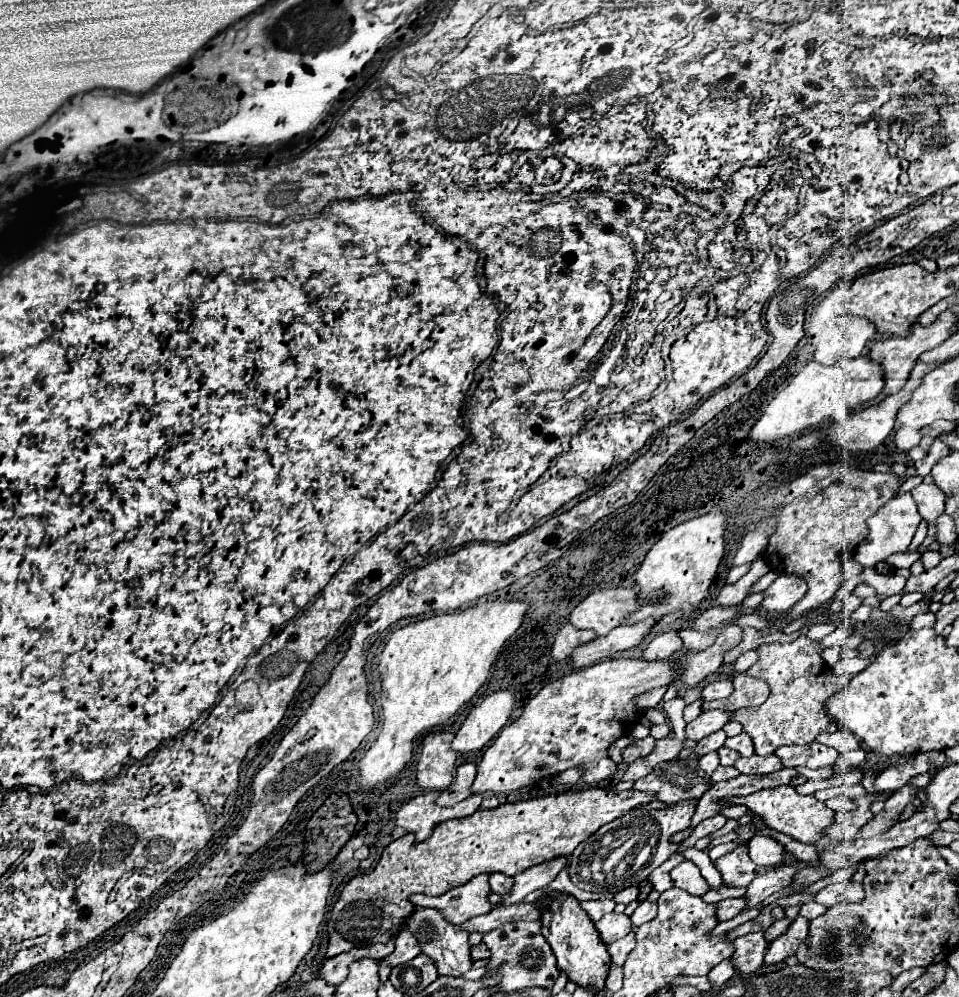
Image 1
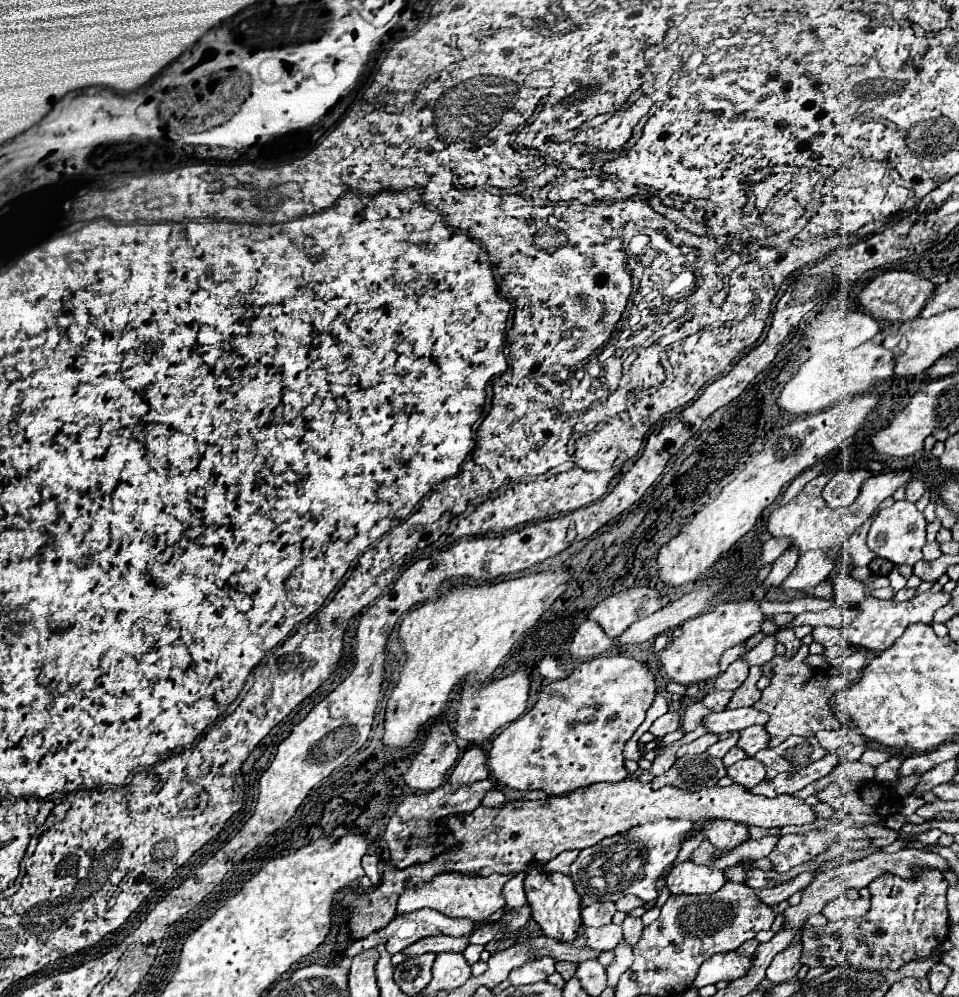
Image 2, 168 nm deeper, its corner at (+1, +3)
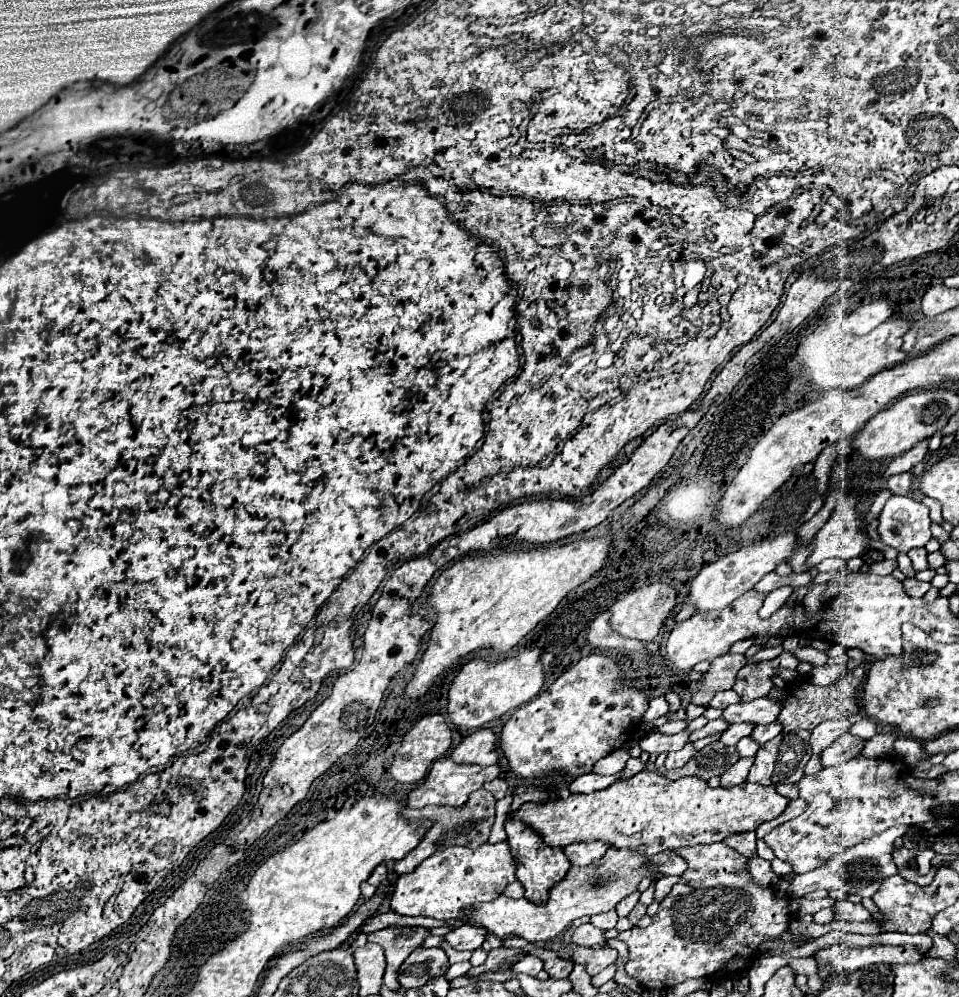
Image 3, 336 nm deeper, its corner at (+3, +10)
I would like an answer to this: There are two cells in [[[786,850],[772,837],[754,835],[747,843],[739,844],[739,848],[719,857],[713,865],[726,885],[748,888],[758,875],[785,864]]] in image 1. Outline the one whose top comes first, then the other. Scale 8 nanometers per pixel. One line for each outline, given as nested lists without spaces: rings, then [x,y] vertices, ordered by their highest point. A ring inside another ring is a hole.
[[[754,835],[747,841],[749,856],[756,865],[763,867],[781,867],[788,855],[782,843],[766,835]]]
[[[746,843],[739,844],[739,848],[719,857],[713,865],[721,873],[723,883],[737,888],[748,888],[754,878],[772,869],[756,865],[749,856]]]

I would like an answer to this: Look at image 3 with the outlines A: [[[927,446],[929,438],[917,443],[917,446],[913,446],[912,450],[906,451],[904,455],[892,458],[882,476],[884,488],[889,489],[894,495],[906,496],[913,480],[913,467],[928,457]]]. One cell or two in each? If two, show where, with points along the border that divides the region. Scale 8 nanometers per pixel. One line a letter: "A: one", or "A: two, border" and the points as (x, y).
A: two, border (911, 472), (904, 471), (891, 474), (884, 481)

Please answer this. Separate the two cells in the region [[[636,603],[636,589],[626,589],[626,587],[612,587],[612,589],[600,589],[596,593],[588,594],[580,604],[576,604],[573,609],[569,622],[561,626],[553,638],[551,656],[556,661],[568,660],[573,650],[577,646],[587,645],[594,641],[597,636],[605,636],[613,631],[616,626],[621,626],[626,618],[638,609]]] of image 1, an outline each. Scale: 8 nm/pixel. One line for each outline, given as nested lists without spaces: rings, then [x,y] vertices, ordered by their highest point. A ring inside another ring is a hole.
[[[612,587],[588,594],[576,604],[569,622],[577,629],[591,630],[596,636],[605,636],[638,609],[636,589]]]
[[[566,622],[553,638],[551,656],[556,661],[568,660],[577,646],[587,645],[588,642],[594,641],[596,637],[596,633],[593,633],[593,631],[577,629],[570,622]]]

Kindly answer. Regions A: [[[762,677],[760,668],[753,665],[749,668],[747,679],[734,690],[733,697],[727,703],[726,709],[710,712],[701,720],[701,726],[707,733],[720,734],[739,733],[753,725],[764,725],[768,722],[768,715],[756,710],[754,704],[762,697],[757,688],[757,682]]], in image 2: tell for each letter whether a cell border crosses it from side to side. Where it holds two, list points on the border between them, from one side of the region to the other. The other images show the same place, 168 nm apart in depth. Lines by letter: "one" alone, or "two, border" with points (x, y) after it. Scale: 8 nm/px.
A: two, border (753, 707), (739, 707), (726, 708)

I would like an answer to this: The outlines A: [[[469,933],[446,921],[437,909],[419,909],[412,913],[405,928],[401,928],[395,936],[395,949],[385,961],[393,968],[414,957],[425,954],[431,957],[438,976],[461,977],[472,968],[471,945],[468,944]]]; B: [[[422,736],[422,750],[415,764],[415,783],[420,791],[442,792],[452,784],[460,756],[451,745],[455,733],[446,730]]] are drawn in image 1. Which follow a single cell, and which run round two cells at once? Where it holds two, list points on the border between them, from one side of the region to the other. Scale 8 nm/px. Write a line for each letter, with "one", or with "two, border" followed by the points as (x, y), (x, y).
A: two, border (405, 927), (419, 943), (422, 953)
B: one

